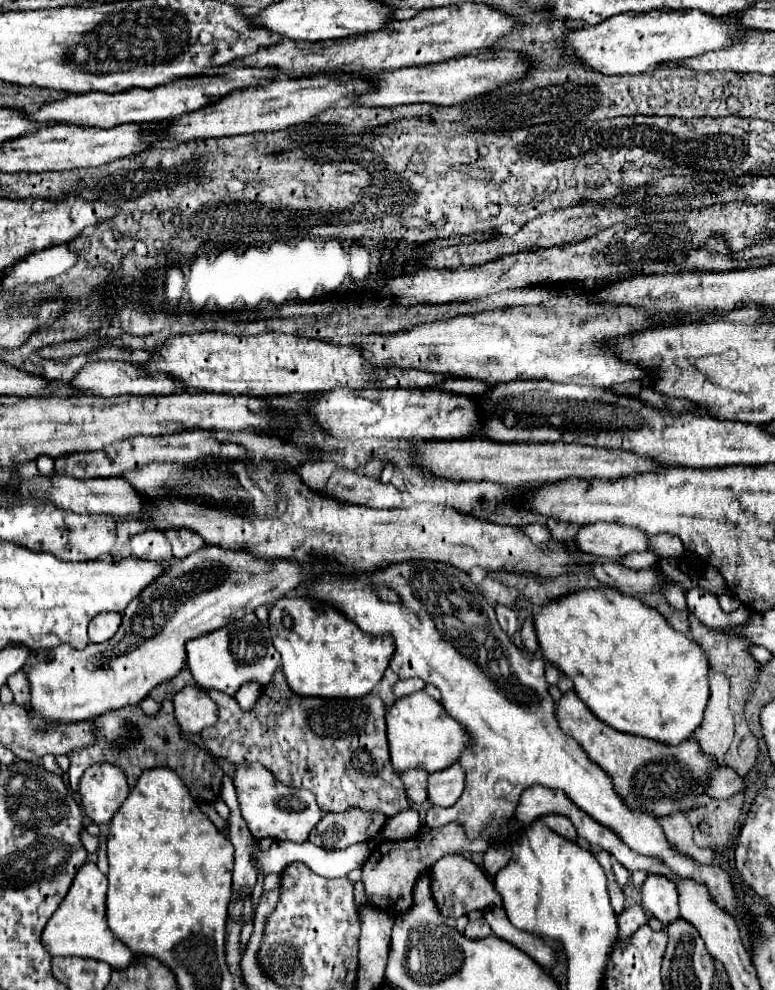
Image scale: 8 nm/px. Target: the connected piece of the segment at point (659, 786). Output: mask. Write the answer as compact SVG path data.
M574 691L562 695L556 715L560 729L568 737L576 739L586 755L608 773L614 783L614 791L622 797L622 801L630 809L640 809L652 813L654 817L666 817L676 811L688 813L698 807L696 799L700 795L708 795L712 771L720 767L714 757L700 749L696 735L690 735L680 745L666 745L654 739L616 731L594 717L594 713L576 697Z

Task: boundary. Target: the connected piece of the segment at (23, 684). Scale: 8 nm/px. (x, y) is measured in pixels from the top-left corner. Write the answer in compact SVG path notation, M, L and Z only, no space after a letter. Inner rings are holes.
M18 671L8 679L8 687L14 693L14 701L18 703L30 703L30 683L24 671Z

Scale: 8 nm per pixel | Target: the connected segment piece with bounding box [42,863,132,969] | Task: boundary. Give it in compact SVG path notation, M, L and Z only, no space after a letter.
M84 863L80 871L76 873L72 887L60 907L54 911L50 921L44 927L42 933L42 945L46 951L56 957L82 957L82 959L96 959L108 963L112 969L124 969L132 961L132 953L124 943L120 943L112 933L106 923L106 889L108 889L108 879L102 875L96 867L96 863Z

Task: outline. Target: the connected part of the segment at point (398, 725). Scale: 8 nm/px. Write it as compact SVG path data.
M424 691L394 701L386 713L386 735L390 745L390 761L396 773L410 769L434 773L446 769L458 761L460 749L464 749L464 729L460 729L446 709Z

